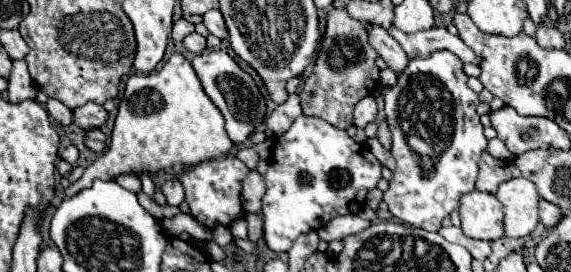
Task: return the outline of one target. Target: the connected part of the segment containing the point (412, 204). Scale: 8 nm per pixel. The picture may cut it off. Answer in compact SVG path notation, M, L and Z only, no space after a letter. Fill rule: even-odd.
M434 51L430 57L410 59L398 83L386 91L384 101L386 121L392 131L392 157L396 159L396 171L384 201L396 219L412 227L438 231L442 219L458 209L460 195L474 191L480 155L488 143L476 113L480 97L468 87L468 75L462 71L460 59L450 51ZM410 135L428 139L432 145L438 161L430 173L424 173L418 155L408 145L406 137Z

